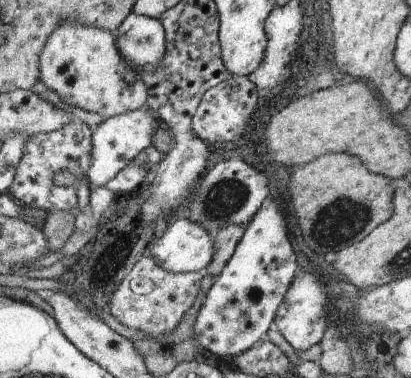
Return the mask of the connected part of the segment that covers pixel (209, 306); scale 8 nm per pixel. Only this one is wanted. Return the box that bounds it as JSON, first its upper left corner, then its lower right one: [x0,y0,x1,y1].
[193,198,297,362]

